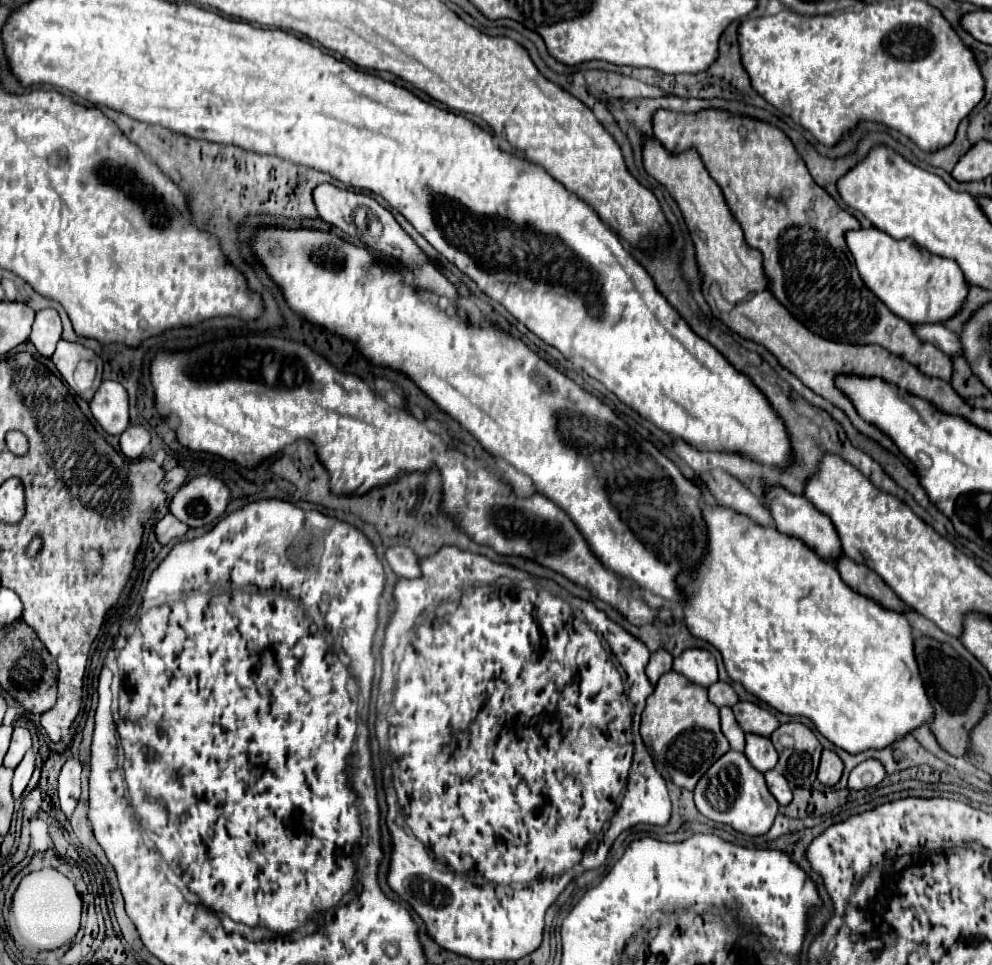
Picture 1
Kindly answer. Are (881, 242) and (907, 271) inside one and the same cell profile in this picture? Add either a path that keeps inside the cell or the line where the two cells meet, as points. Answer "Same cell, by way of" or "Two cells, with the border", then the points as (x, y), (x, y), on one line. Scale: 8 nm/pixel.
Same cell, by way of (889, 266)

